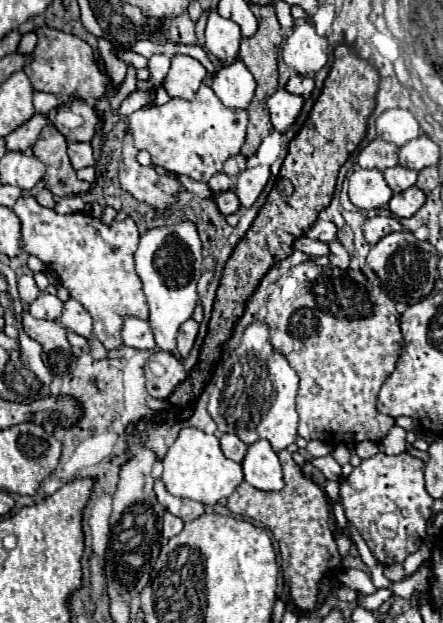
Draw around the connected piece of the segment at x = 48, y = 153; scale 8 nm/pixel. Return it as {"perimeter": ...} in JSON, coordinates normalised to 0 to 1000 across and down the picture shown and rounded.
{"perimeter":[[[104,201],[95,207],[90,223],[72,236],[77,249],[104,265],[99,294],[126,316],[181,313],[203,303],[203,294],[181,291],[172,284],[172,274],[158,265],[149,236],[153,236],[153,230],[149,230],[144,217],[117,201]]]}

